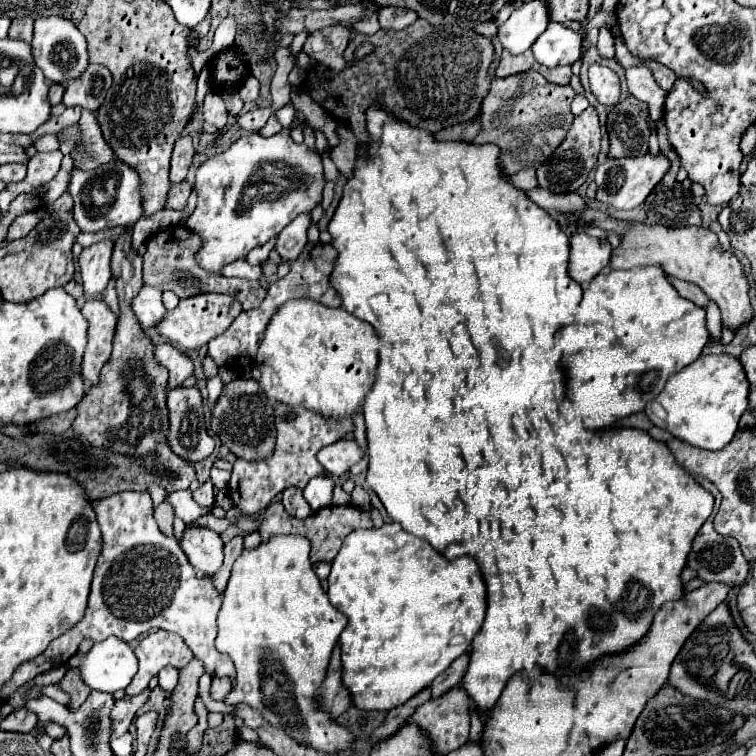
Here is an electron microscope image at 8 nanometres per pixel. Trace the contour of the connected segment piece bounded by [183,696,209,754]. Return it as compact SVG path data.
M197 696L194 704L195 712L198 716L197 725L192 728L187 734L187 744L183 751L186 754L196 754L201 748L202 740L206 729L208 729L208 714L209 711L206 706L204 706L203 701L199 696Z

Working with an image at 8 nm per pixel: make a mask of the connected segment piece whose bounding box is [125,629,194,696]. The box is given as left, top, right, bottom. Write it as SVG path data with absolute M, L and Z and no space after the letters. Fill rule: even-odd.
M152 631L136 645L136 657L140 661L140 669L130 685L125 689L126 696L134 696L144 691L150 679L164 669L166 665L174 665L178 669L186 667L194 655L192 651L170 631Z

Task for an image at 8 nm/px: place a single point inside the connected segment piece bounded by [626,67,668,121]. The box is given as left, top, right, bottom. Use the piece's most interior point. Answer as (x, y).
(641, 84)

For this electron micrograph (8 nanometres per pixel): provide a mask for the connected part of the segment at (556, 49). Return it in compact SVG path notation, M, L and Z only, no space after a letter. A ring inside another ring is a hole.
M552 23L532 45L534 59L544 67L572 65L580 55L582 35L564 27L562 23Z

